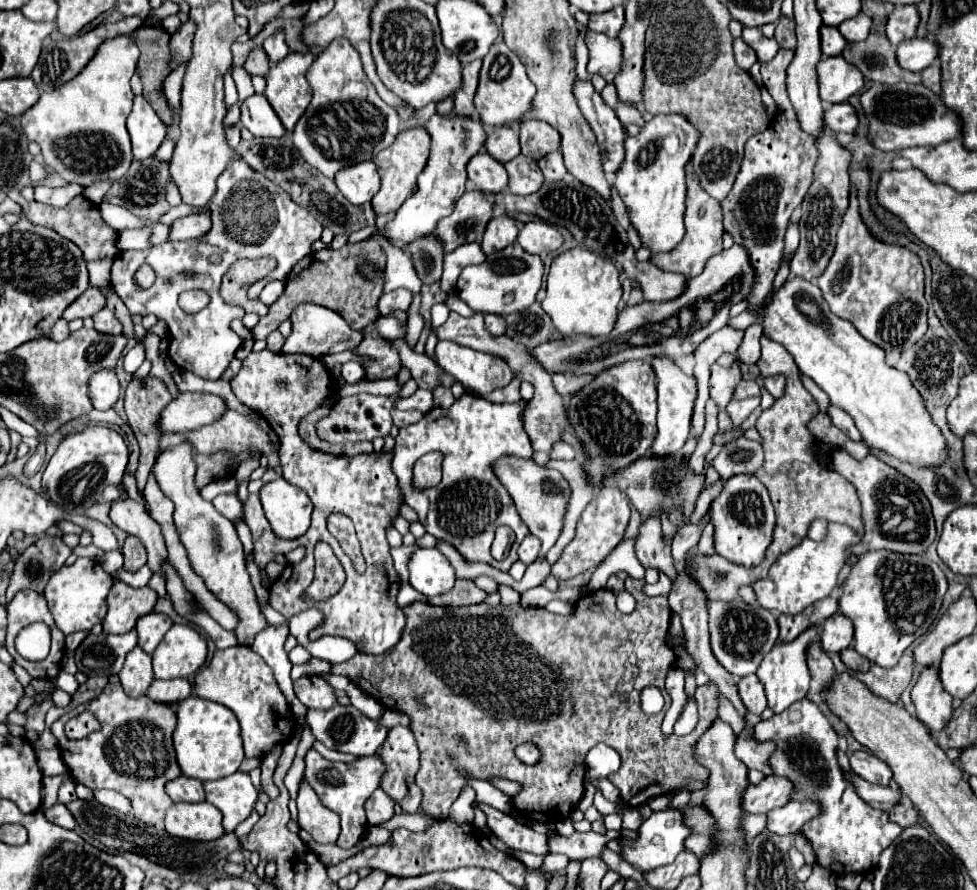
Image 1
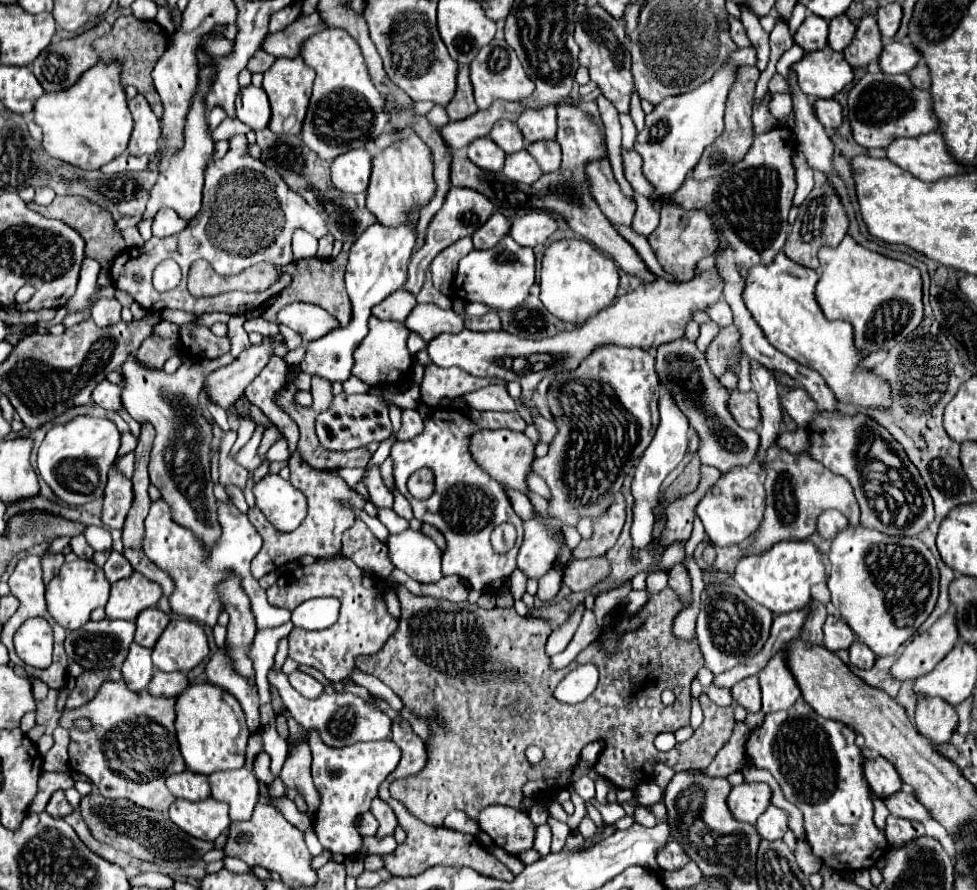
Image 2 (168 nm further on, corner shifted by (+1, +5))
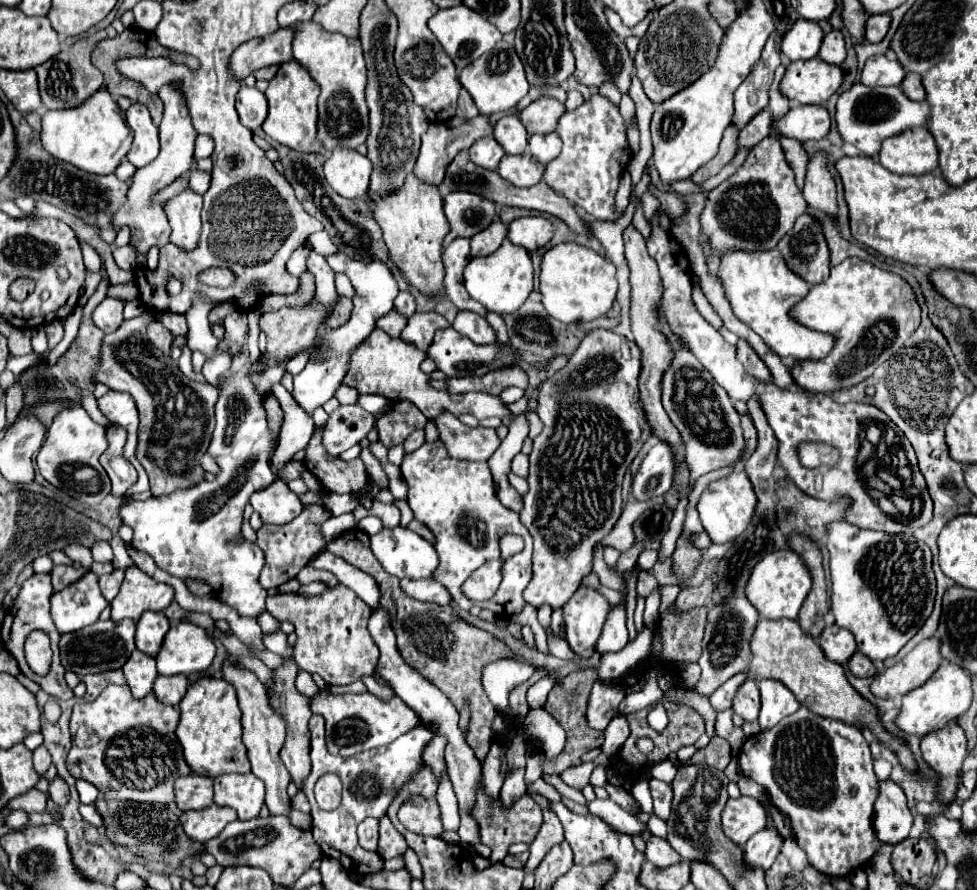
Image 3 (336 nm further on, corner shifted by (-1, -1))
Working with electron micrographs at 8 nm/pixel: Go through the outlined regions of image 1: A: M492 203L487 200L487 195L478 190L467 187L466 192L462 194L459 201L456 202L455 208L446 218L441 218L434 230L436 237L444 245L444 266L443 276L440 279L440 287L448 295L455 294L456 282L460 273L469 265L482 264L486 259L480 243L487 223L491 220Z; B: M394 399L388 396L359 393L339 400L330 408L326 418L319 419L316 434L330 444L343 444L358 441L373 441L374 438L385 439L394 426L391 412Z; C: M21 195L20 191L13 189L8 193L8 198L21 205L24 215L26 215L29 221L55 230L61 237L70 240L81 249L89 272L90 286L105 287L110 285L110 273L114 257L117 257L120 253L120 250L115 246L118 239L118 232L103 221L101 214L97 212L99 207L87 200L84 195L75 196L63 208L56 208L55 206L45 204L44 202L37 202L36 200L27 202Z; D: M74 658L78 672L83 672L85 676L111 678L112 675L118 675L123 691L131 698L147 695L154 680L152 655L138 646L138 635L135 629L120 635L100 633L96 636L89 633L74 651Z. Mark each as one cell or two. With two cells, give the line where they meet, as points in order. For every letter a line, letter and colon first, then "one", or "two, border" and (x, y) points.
A: two, border (479, 243), (468, 242), (444, 253)
B: one
C: two, border (113, 258), (106, 256), (86, 263)
D: two, border (137, 645), (124, 657), (118, 674)

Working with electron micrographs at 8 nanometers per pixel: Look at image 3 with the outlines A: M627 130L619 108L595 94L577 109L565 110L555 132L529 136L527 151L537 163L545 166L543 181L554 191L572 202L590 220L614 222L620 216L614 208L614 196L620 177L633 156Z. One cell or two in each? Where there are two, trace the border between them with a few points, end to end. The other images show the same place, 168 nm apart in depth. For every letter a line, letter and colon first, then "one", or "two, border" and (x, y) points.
A: two, border (555, 132), (561, 140), (561, 150), (545, 166)

